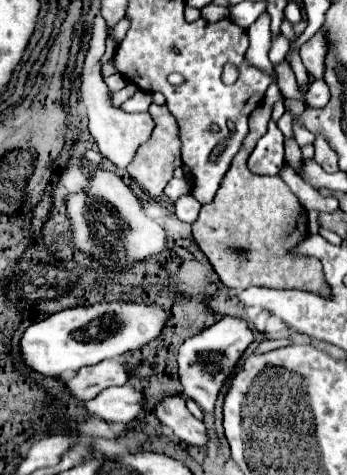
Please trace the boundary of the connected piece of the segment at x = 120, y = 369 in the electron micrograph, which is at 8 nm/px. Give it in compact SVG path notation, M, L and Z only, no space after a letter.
M103 360L95 366L81 368L75 378L67 382L67 388L79 400L93 400L101 390L111 386L123 386L129 382L133 370L121 360Z

